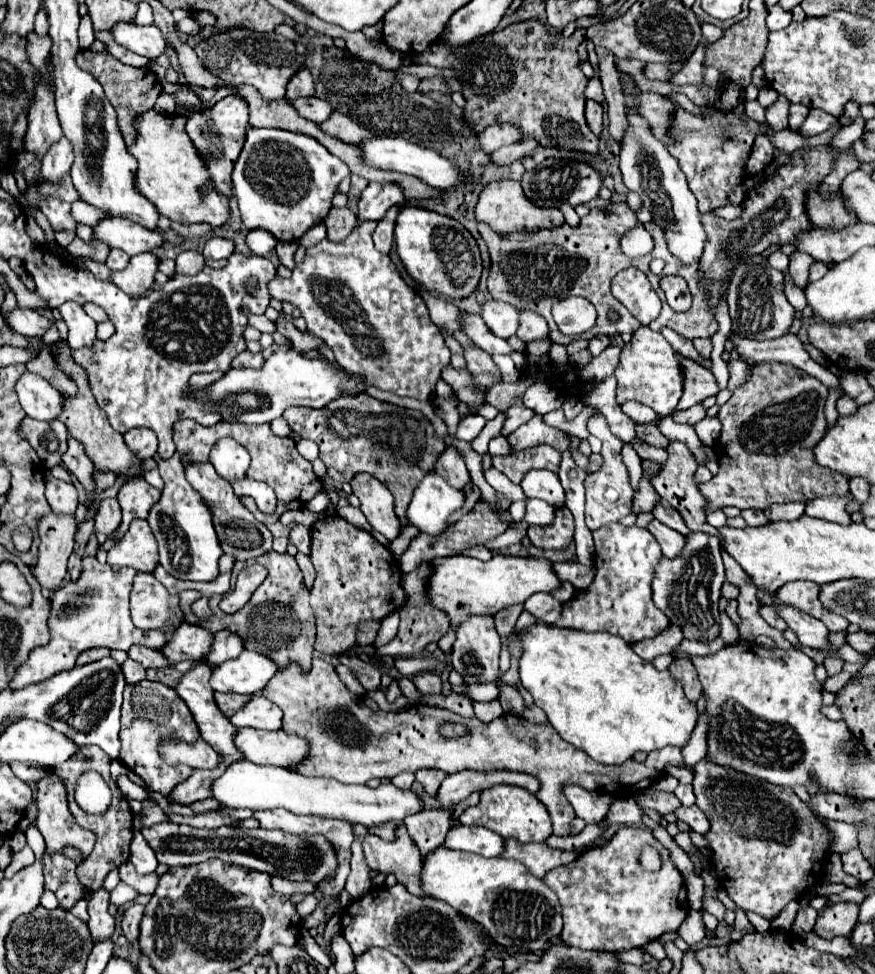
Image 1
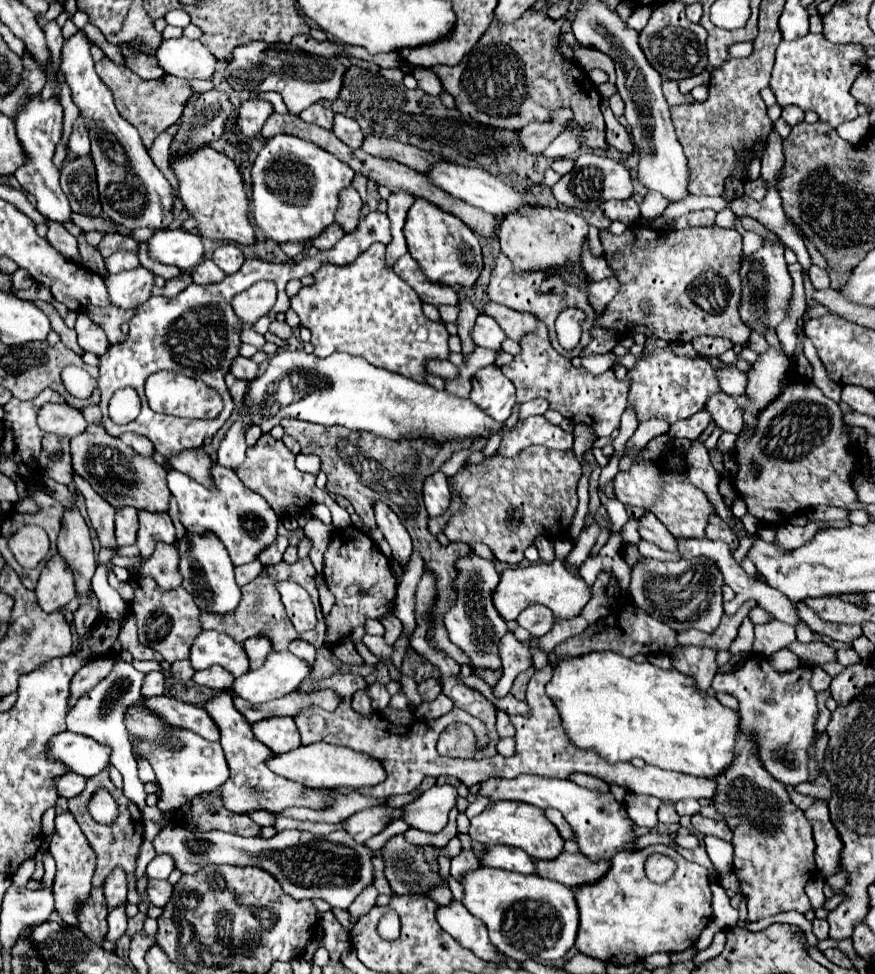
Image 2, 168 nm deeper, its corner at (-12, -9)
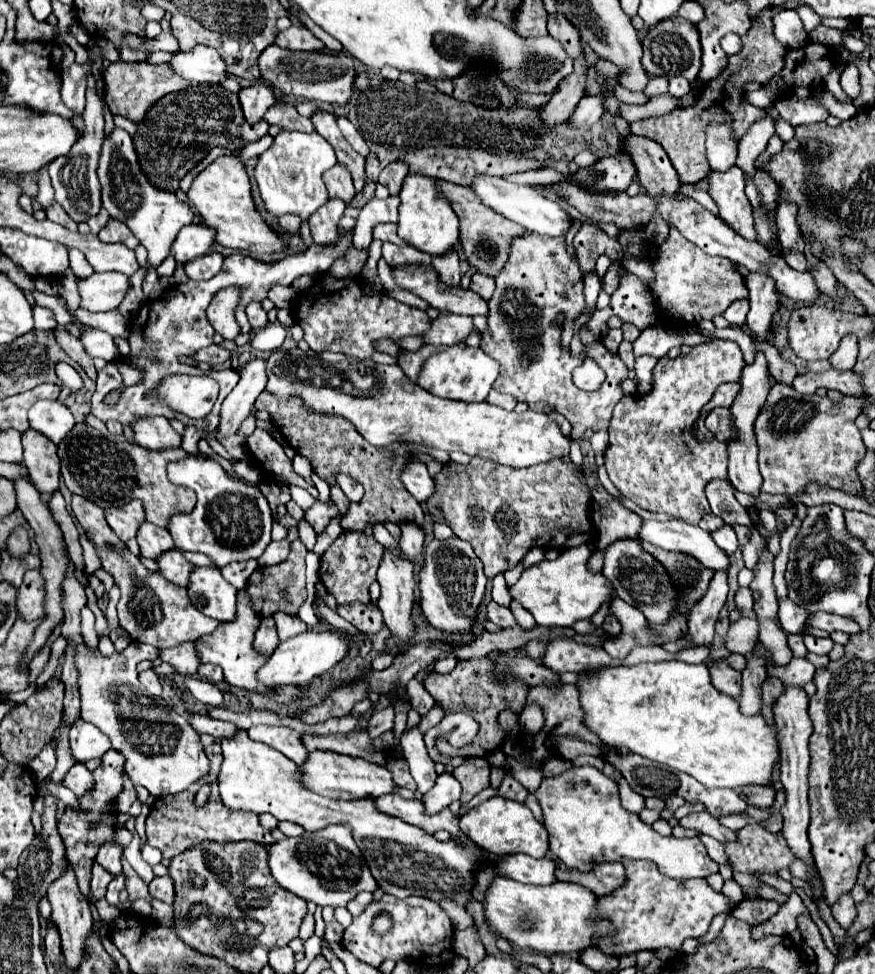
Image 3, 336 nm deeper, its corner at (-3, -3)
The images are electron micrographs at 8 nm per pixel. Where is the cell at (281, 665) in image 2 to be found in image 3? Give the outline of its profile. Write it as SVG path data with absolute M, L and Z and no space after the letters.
M307 630L299 636L293 636L291 640L281 642L269 660L259 668L257 680L265 684L267 688L279 688L285 684L307 684L311 678L327 672L331 666L335 666L343 656L347 654L347 644L337 632L325 632L325 630Z

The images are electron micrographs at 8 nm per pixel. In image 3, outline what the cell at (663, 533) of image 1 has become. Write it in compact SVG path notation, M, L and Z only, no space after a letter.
M597 484L597 488L591 492L593 500L599 502L603 510L603 522L599 524L599 540L597 548L607 548L615 540L637 540L639 530L643 526L643 518L635 512L629 512L621 504L609 506L609 494L607 490Z

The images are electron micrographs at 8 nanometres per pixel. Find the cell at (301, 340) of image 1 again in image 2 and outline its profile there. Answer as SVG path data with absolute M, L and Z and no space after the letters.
M272 320L272 324L270 324L270 332L276 334L278 338L282 338L282 340L286 340L286 338L292 336L292 328L290 328L286 322L278 322L278 320Z

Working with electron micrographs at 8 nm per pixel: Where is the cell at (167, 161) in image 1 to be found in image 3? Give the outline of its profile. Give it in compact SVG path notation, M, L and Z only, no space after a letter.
M223 156L211 162L207 168L203 168L195 176L187 192L187 198L197 208L203 224L215 230L215 240L221 246L233 250L247 250L253 254L271 254L279 252L285 246L285 242L281 242L277 234L265 224L265 220L255 212L249 176L245 172L245 164L237 158Z

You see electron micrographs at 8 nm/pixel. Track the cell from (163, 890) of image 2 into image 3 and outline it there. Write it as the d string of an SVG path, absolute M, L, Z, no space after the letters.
M163 876L163 878L153 878L149 882L149 894L157 900L163 900L167 904L171 904L173 900L173 884L171 884L171 878L169 876Z

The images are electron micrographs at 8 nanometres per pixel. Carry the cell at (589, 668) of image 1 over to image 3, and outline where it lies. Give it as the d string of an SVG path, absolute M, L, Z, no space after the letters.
M667 660L667 662L641 662L641 664L635 664L635 666L609 666L609 668L589 668L589 670L583 670L579 674L579 680L577 680L577 690L579 690L579 702L581 702L581 710L583 710L583 724L595 732L599 736L599 740L603 744L609 744L613 748L629 748L631 752L639 754L639 756L645 756L649 760L655 760L659 764L665 764L673 770L679 770L679 772L685 772L685 774L691 774L693 778L697 778L701 784L705 784L707 788L737 788L737 786L745 786L745 784L771 784L771 770L773 770L773 764L779 760L777 756L777 742L775 742L775 734L777 730L775 728L769 728L763 720L763 716L743 716L739 712L739 704L737 700L725 696L725 694L719 694L711 680L709 680L709 668L705 664L687 664L687 662L681 662L681 660Z

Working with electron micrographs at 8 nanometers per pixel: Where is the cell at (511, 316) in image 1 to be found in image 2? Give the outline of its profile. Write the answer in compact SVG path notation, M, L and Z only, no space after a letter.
M480 314L476 318L476 324L472 328L472 342L476 346L482 346L482 348L490 348L490 350L500 350L500 344L504 340L504 332L502 328L496 324L496 320L492 320L490 316L484 316Z

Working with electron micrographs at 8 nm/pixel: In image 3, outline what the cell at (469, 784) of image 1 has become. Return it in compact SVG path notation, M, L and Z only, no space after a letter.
M593 766L583 768L571 768L569 772L563 772L555 778L543 778L541 786L535 790L535 798L539 800L545 816L545 828L549 832L549 860L561 860L569 868L577 868L581 872L587 872L591 864L595 862L615 862L621 858L633 858L633 860L651 860L659 866L659 870L671 878L707 878L709 874L715 874L719 870L719 864L713 862L699 838L675 838L675 836L659 836L651 826L643 824L637 814L627 812L619 802L619 788L617 784L607 778L603 772L599 772Z

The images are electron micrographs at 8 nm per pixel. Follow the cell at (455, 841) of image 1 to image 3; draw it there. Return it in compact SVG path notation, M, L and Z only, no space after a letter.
M507 854L497 862L497 872L525 884L555 882L555 862L549 858L531 858L527 854Z

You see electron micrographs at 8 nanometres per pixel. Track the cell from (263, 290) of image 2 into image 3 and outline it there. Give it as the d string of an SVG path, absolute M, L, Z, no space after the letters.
M237 286L223 288L219 290L219 294L215 294L215 300L207 308L207 316L215 332L219 332L227 340L235 340L241 334L239 322L235 318L235 310L241 302L241 294L243 294L243 288L237 288Z

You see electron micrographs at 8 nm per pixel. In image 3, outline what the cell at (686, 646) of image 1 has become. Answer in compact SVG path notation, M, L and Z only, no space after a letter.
M561 636L549 642L543 664L553 672L581 672L591 666L609 666L611 656L603 648Z

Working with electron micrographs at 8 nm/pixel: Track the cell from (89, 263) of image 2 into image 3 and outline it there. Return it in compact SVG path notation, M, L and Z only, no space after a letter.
M55 202L51 208L47 208L45 212L47 212L49 220L53 220L53 222L57 222L57 224L63 224L63 226L69 228L69 230L77 230L77 224L65 214L65 210L63 210L57 202Z

